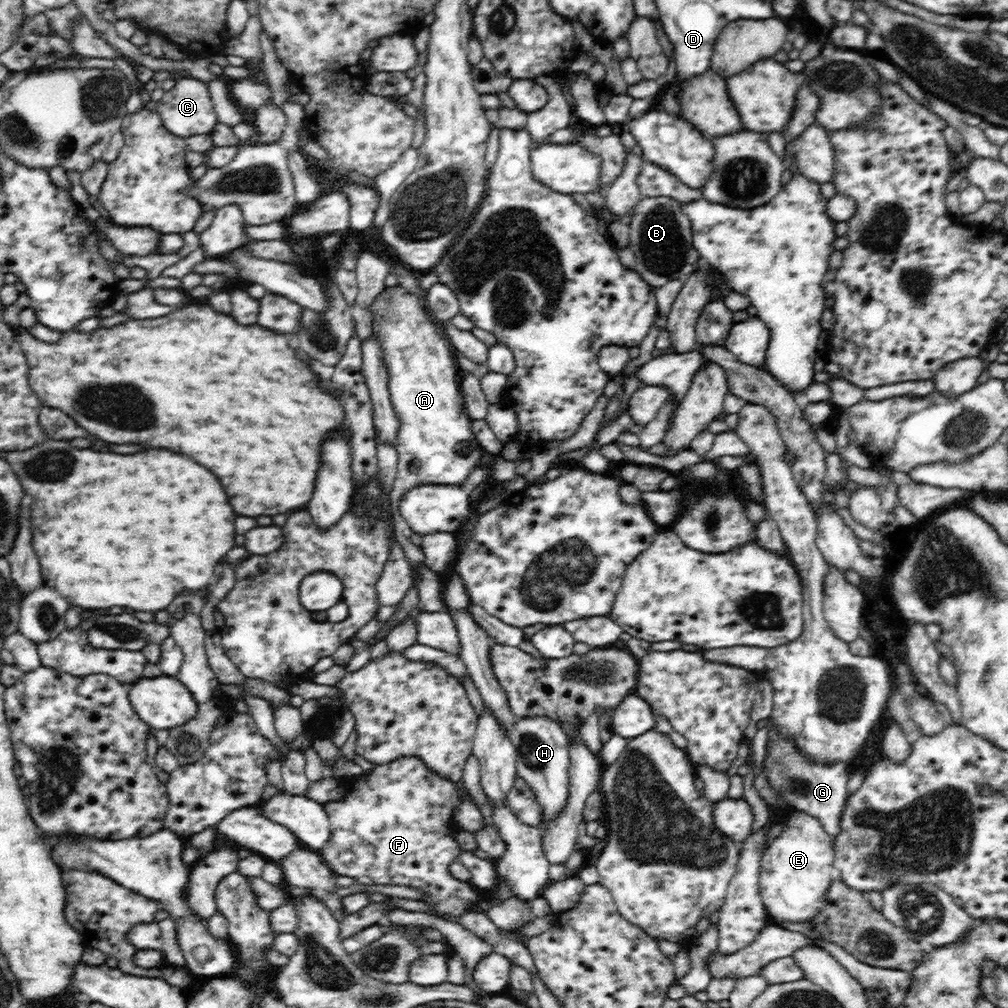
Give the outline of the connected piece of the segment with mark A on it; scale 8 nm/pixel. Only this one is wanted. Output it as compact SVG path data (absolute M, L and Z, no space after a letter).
M398 284L385 289L369 306L372 330L381 341L382 358L388 373L389 397L400 423L398 442L398 474L391 491L391 508L398 510L402 496L420 485L461 485L481 462L483 449L472 432L472 419L465 411L464 397L460 390L460 368L450 343L440 335L436 325L428 319L420 305L420 299L406 287Z

